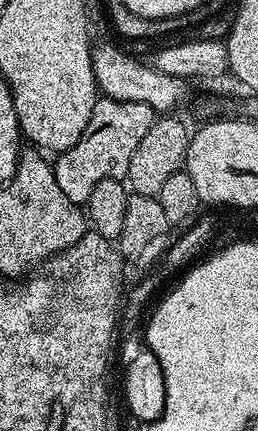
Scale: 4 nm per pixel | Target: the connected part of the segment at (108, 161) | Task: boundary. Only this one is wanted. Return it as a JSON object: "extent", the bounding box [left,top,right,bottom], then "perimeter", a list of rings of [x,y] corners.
{"extent":[53,98,156,205],"perimeter":[[[96,98],[93,117],[89,125],[85,125],[85,133],[81,133],[81,141],[77,141],[77,145],[54,156],[53,166],[57,185],[61,185],[61,193],[65,193],[69,201],[86,205],[89,201],[89,193],[93,193],[94,187],[99,182],[106,179],[126,180],[129,161],[133,161],[133,153],[137,153],[137,145],[141,137],[149,133],[156,118],[156,111],[141,101]]]}

